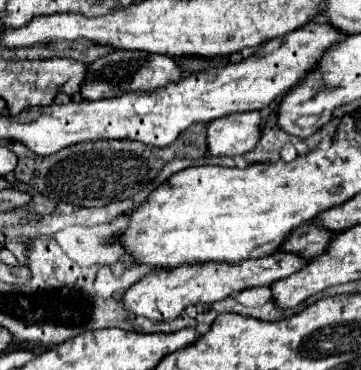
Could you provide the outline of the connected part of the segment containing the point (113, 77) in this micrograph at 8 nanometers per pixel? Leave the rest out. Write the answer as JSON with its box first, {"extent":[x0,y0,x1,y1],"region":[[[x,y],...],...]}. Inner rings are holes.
{"extent":[81,50,183,100],"region":[[[115,50],[109,56],[99,58],[89,66],[85,90],[81,92],[81,96],[87,100],[105,100],[105,98],[123,96],[127,92],[151,92],[151,90],[165,88],[171,82],[179,82],[181,78],[183,78],[181,68],[169,56],[157,56],[157,54],[149,54],[143,50],[141,52],[139,50]]]}

